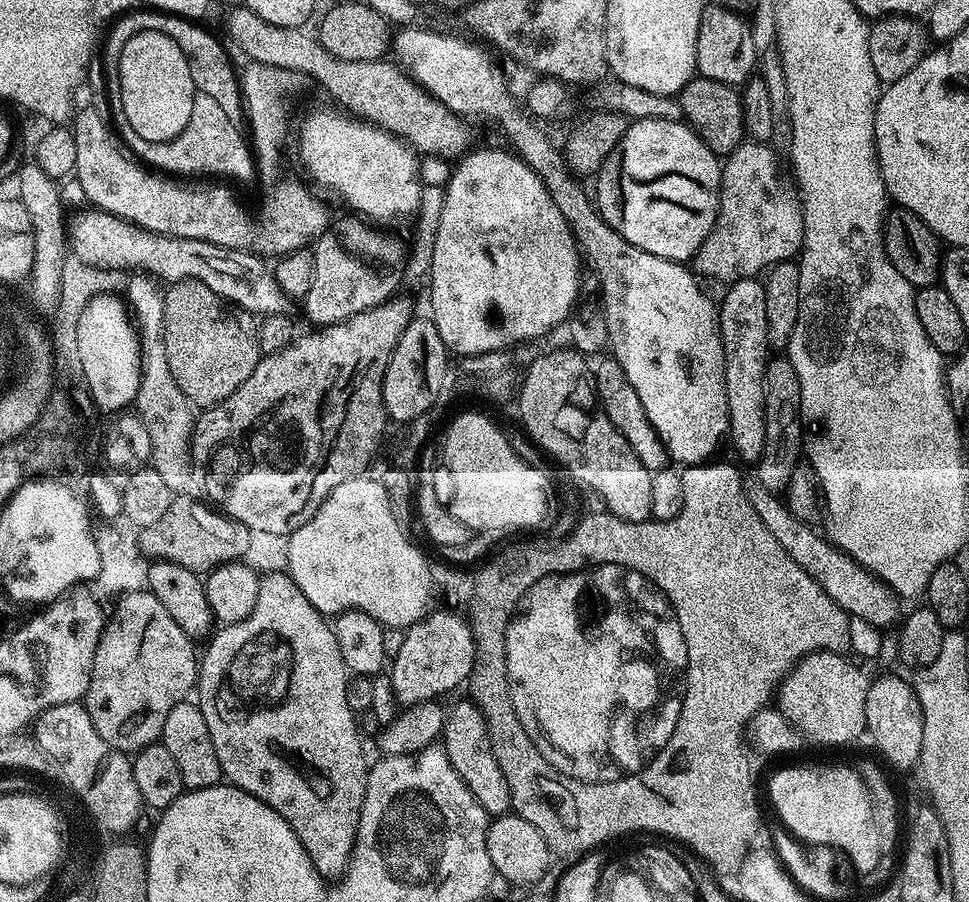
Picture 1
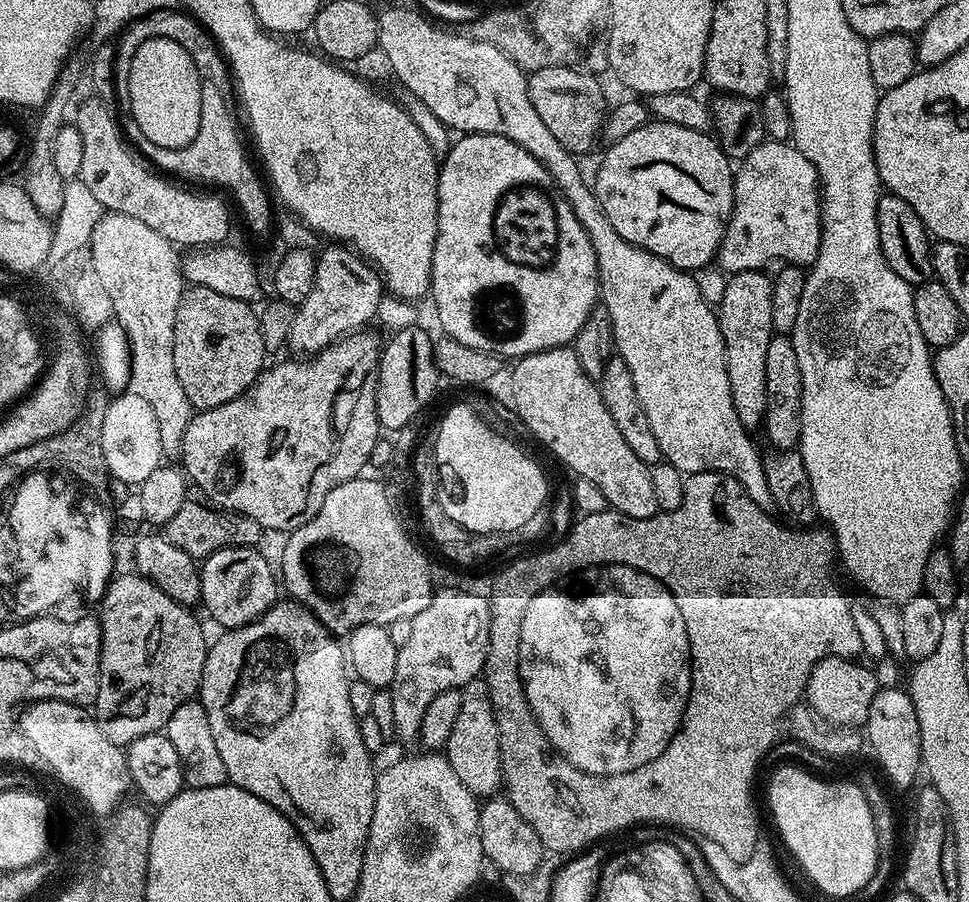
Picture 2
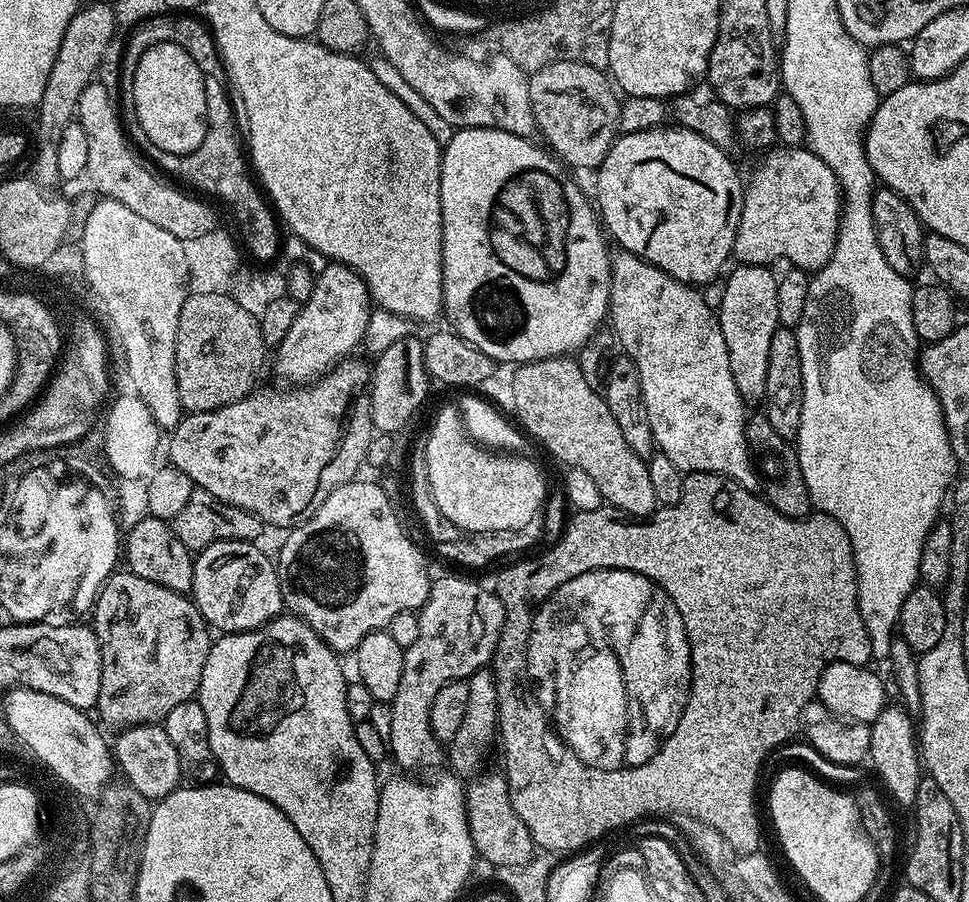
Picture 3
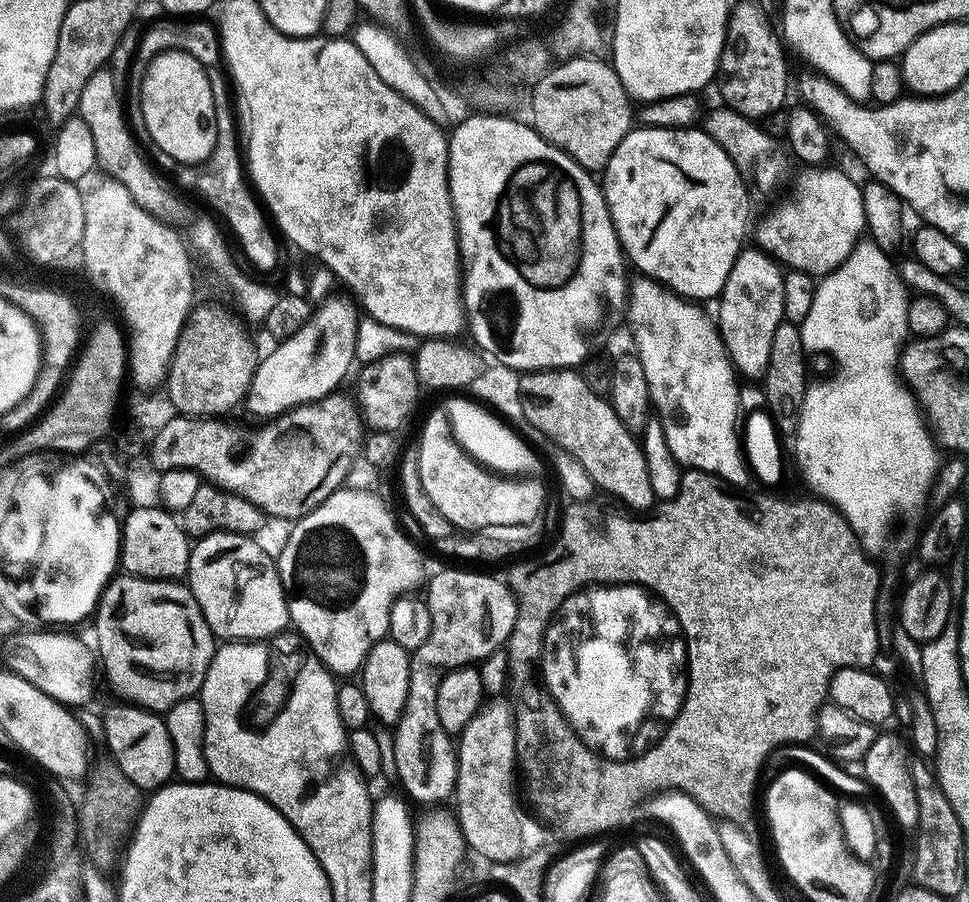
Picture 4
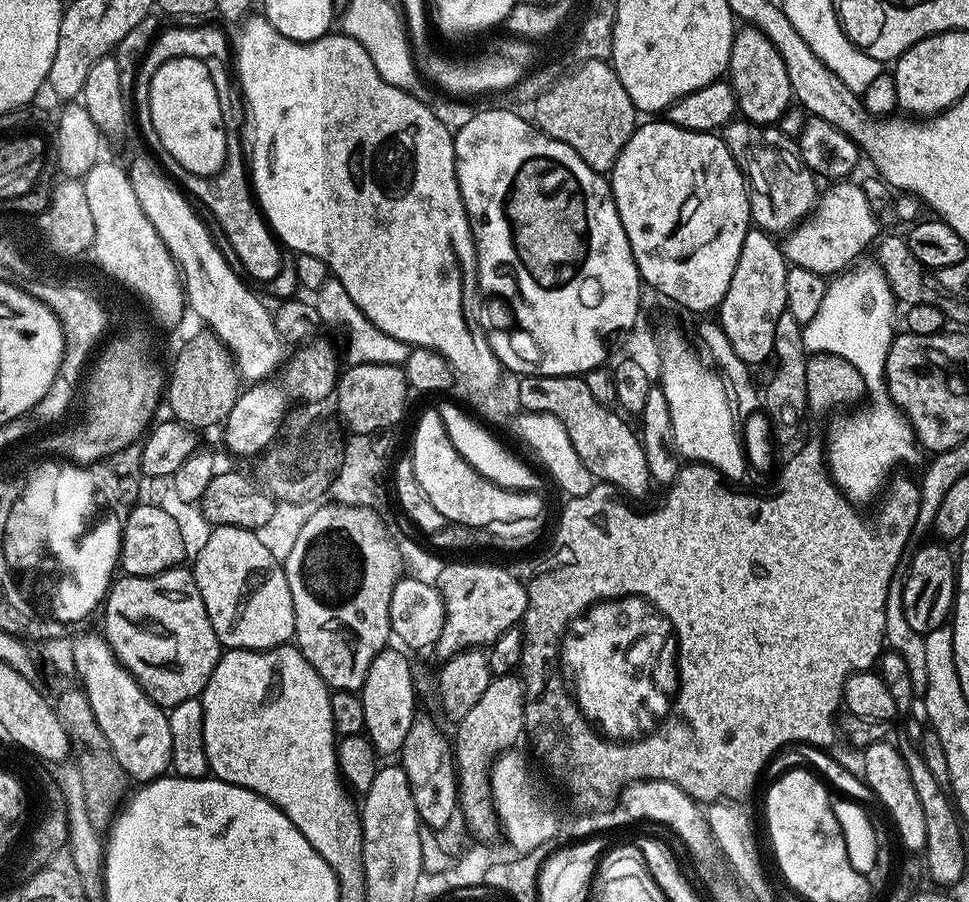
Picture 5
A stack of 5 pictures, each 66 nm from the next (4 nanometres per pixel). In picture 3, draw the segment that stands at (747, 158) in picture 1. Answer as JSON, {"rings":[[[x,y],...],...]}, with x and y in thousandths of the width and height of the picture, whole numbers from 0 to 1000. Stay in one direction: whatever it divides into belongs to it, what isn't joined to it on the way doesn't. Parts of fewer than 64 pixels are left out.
{"rings":[[[801,162],[792,170],[793,173],[780,187],[776,191],[776,196],[771,196],[770,207],[768,210],[768,227],[766,228],[766,242],[762,246],[762,259],[757,264],[757,273],[755,274],[756,285],[764,293],[787,293],[796,294],[796,288],[814,288],[812,292],[819,297],[827,297],[829,302],[841,304],[846,298],[851,297],[857,290],[857,286],[861,282],[861,273],[863,272],[863,261],[867,258],[867,242],[869,238],[869,214],[867,203],[861,193],[861,188],[857,188],[857,184],[852,184],[852,180],[848,180],[848,175],[844,175],[833,163],[814,164],[812,162]]]}

